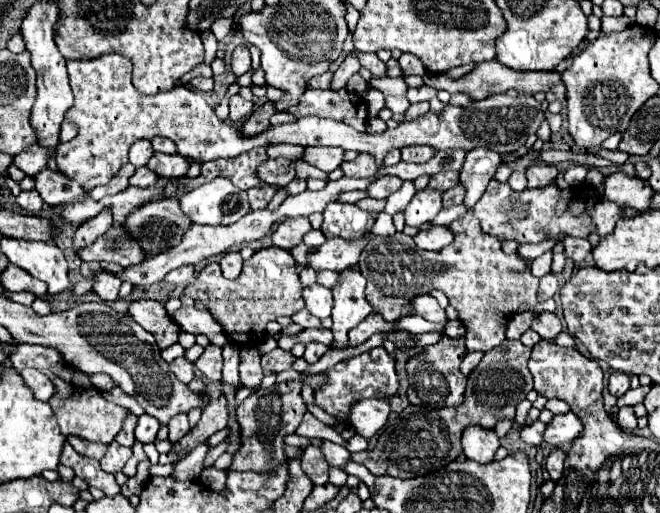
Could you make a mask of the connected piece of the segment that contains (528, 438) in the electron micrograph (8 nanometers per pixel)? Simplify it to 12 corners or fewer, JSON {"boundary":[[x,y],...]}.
{"boundary":[[540,420],[520,428],[520,440],[540,446],[546,424]]}

